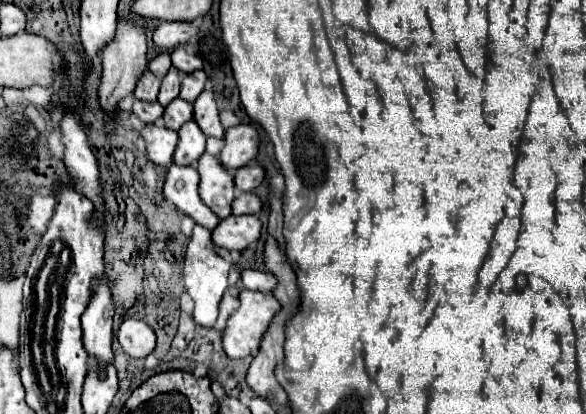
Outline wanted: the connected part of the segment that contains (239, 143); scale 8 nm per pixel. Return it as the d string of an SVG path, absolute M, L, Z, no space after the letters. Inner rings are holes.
M236 125L226 129L226 147L220 153L222 165L230 171L236 171L248 165L260 147L260 135L254 125Z

